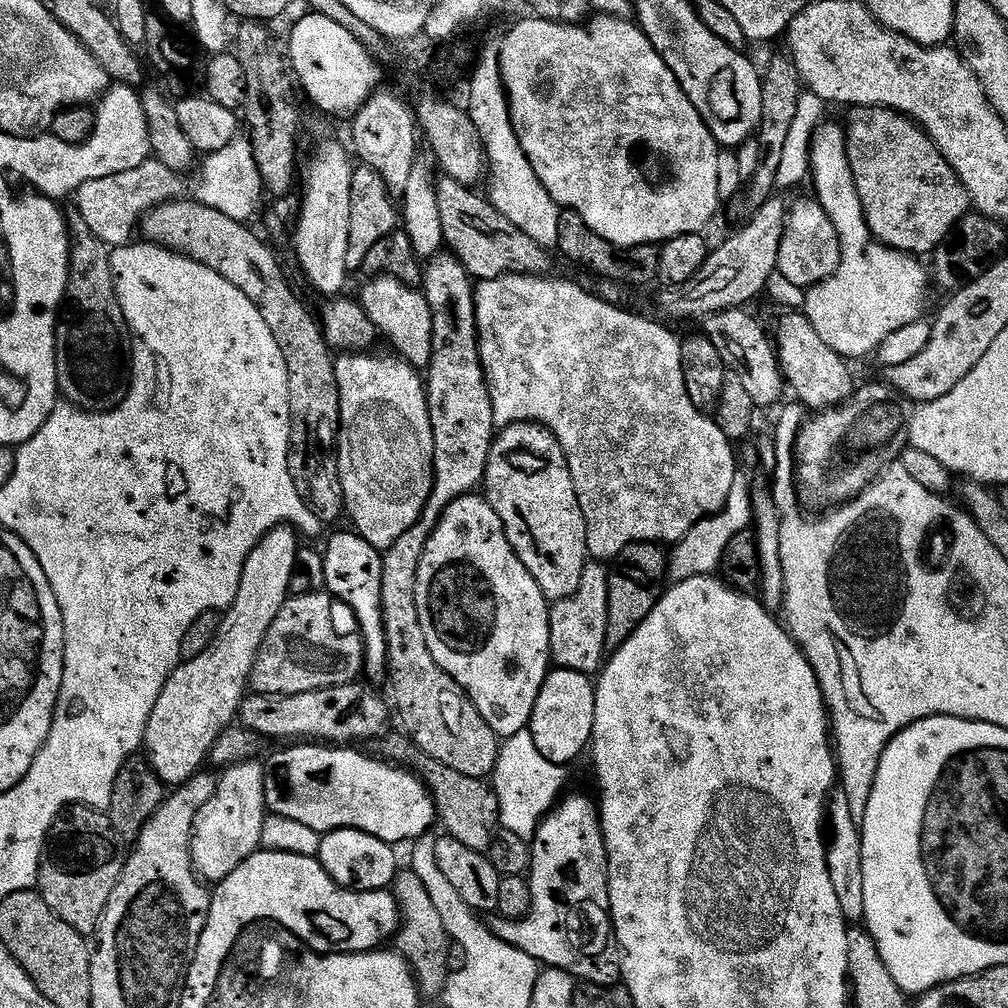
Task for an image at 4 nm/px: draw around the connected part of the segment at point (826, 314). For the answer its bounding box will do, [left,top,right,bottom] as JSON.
[802,122,930,358]

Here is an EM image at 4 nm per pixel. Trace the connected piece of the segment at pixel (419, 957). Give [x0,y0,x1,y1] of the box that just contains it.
[394,870,450,997]

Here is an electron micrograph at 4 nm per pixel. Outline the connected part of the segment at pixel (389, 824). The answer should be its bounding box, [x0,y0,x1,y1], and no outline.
[264,742,437,846]

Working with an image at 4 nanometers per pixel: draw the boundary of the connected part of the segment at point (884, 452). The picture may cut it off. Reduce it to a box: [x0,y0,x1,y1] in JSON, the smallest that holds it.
[796,383,910,510]

